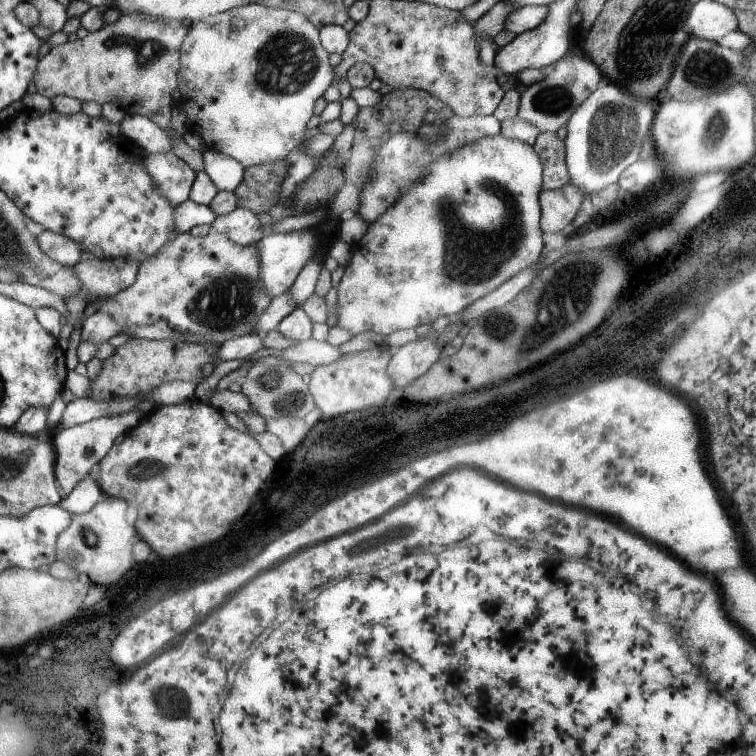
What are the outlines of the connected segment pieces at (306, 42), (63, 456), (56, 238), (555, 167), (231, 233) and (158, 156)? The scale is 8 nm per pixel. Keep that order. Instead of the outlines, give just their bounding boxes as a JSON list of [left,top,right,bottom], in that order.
[[178,3,333,168],[52,412,143,498],[35,230,83,268],[532,133,569,191],[210,207,264,246],[142,152,195,207]]

